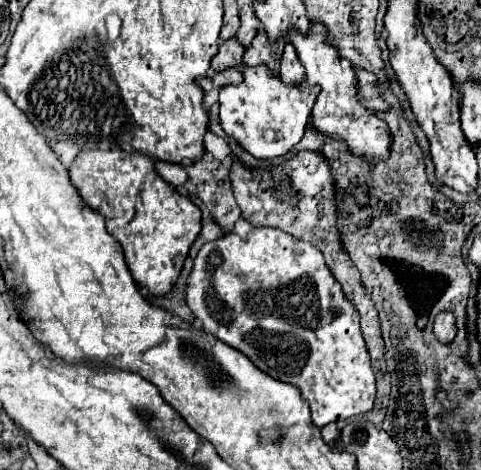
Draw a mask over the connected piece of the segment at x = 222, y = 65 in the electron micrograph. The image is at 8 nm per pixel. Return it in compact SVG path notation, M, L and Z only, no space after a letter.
M234 37L222 41L218 47L218 53L212 59L212 69L224 71L226 67L238 67L242 63L242 53L244 53L244 47Z

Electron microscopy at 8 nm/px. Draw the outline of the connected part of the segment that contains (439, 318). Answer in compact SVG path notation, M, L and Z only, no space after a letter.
M438 313L434 321L434 333L442 343L452 343L456 337L456 317L454 313Z

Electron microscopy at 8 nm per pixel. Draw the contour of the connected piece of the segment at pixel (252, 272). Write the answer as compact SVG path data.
M254 227L246 237L228 233L202 245L198 251L186 279L184 299L202 321L206 333L244 353L270 377L300 387L304 399L310 403L316 427L372 409L376 379L362 339L358 313L344 297L340 283L332 277L322 253L312 243L304 243L276 227Z

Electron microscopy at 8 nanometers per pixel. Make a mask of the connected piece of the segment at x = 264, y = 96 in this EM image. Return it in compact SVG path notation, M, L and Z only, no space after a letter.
M240 65L240 71L244 77L240 85L226 85L220 89L222 129L256 159L274 159L286 155L290 147L302 139L320 87L306 87L304 83L288 85L280 81L280 77L266 65Z

